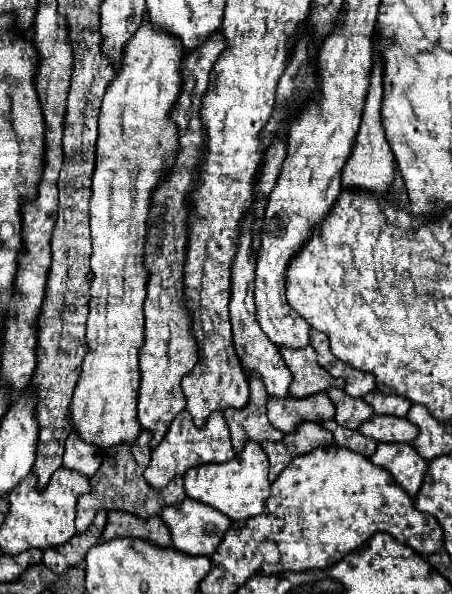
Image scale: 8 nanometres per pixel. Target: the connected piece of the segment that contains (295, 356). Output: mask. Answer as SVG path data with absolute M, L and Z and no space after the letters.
M311 345L303 349L281 349L281 355L293 373L293 383L289 385L291 397L309 397L325 391L327 387L345 387L345 381L331 377L323 367L317 365L317 355Z

